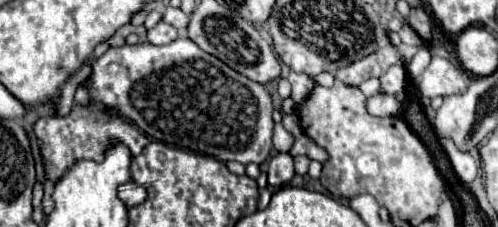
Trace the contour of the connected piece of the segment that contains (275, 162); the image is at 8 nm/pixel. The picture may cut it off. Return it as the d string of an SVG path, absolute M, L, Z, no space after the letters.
M279 152L277 156L271 158L269 162L269 184L271 186L283 186L283 184L289 184L289 180L295 176L295 170L293 170L293 156L291 154L283 154Z

